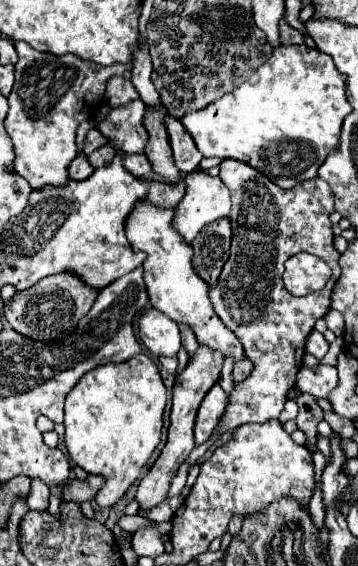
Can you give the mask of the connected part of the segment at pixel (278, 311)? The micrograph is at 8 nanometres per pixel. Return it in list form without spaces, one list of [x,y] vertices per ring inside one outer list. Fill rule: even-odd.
[[[237,159],[221,161],[219,177],[231,191],[233,209],[229,219],[233,241],[231,255],[221,271],[219,283],[209,291],[209,297],[219,319],[239,337],[245,357],[255,363],[253,373],[229,393],[229,405],[219,423],[229,431],[243,423],[279,419],[287,401],[287,391],[295,385],[297,371],[303,365],[305,339],[315,321],[329,311],[331,289],[339,279],[341,269],[329,221],[329,215],[333,213],[333,191],[323,179],[315,177],[293,189],[281,189],[267,175]],[[301,251],[329,263],[333,269],[331,289],[295,297],[283,287],[283,263]]]

